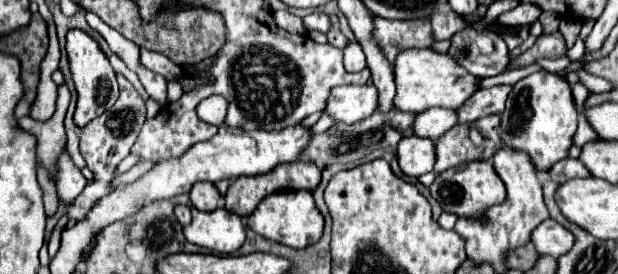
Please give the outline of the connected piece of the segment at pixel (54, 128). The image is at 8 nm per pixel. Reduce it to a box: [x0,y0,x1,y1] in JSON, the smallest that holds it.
[17,90,71,180]

